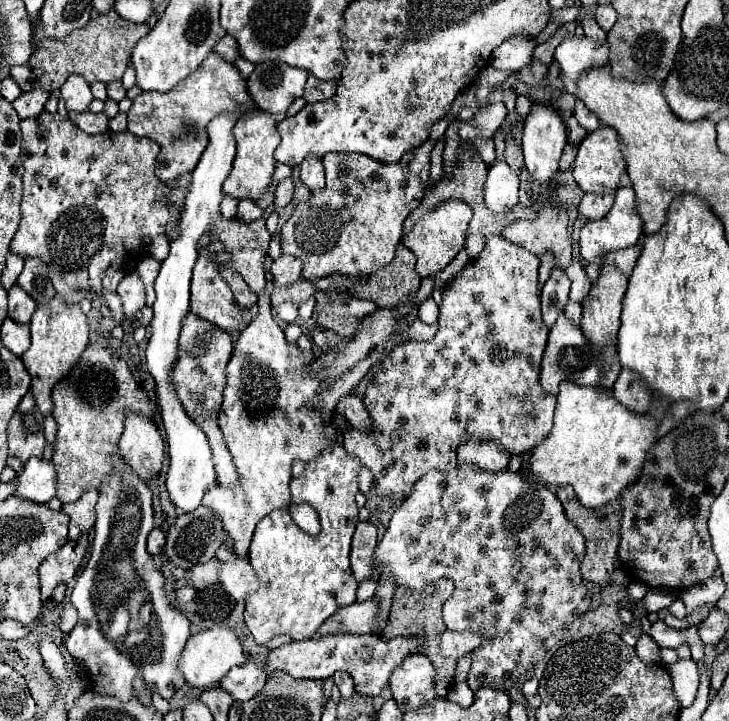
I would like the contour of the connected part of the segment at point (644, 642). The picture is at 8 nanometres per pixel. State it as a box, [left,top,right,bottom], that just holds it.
[634,633,662,663]

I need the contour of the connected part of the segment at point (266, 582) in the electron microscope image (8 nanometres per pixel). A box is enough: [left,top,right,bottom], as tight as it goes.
[244,443,362,643]

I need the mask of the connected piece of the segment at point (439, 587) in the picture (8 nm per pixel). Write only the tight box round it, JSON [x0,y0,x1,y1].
[382,579,456,697]

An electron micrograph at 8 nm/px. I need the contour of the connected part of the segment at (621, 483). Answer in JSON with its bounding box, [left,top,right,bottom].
[530,381,658,507]

